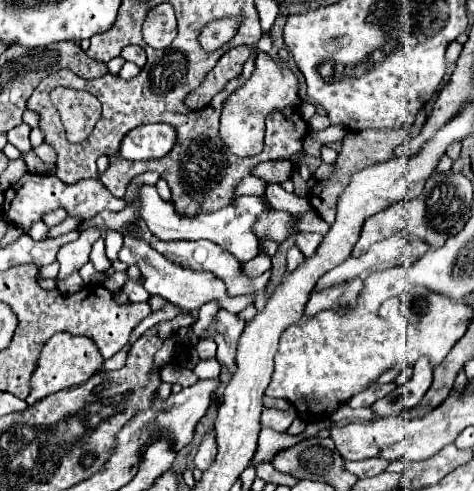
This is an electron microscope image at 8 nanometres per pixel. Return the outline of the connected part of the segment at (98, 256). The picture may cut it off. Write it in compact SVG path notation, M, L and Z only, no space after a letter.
M103 239L95 241L93 243L93 251L91 251L91 263L99 267L99 271L107 271L111 267L111 261L107 259L105 255L105 245L103 245Z

